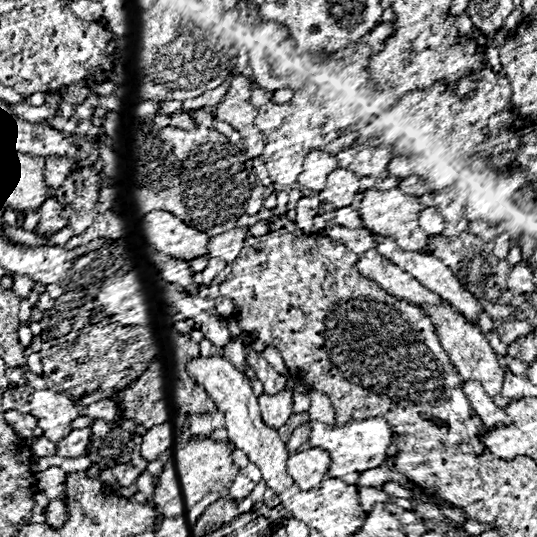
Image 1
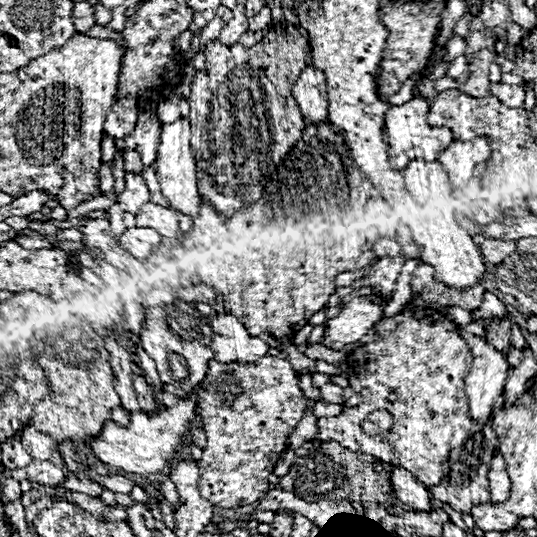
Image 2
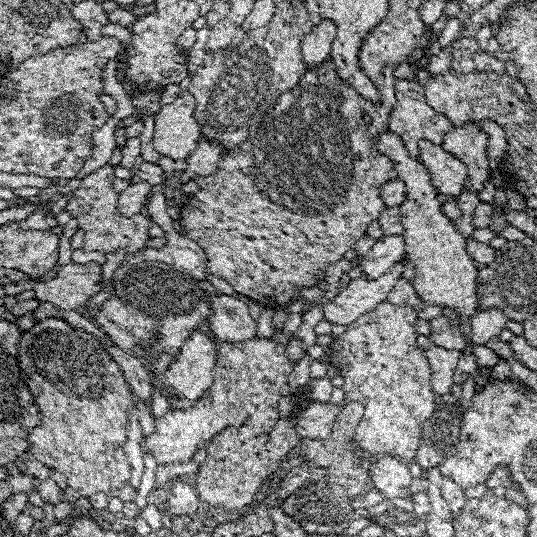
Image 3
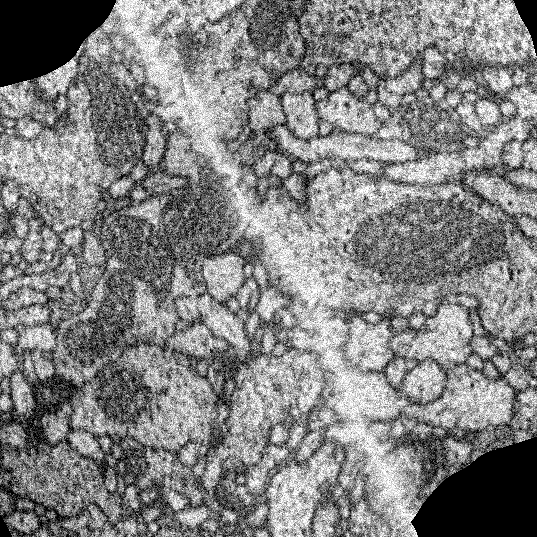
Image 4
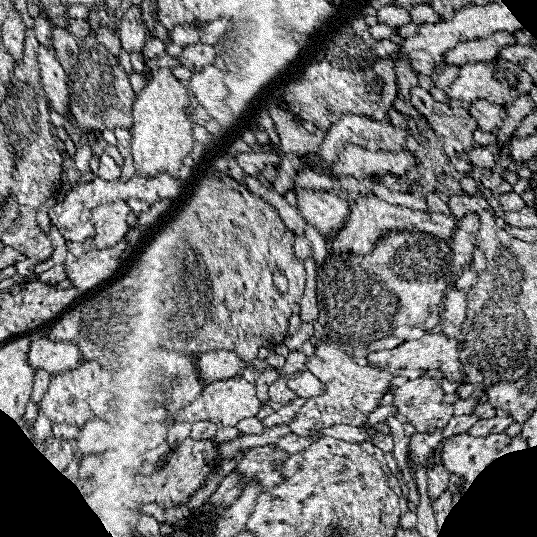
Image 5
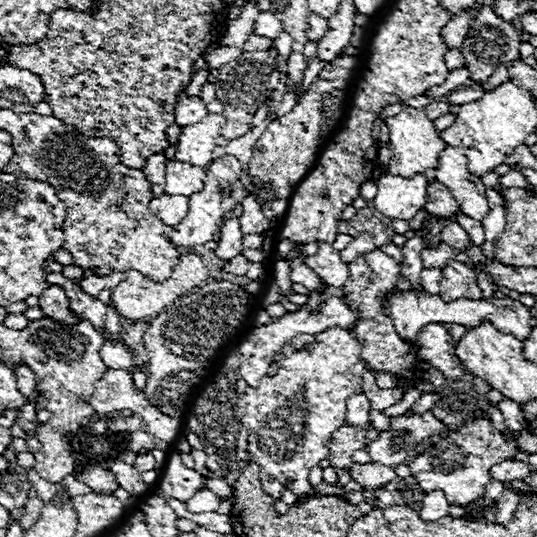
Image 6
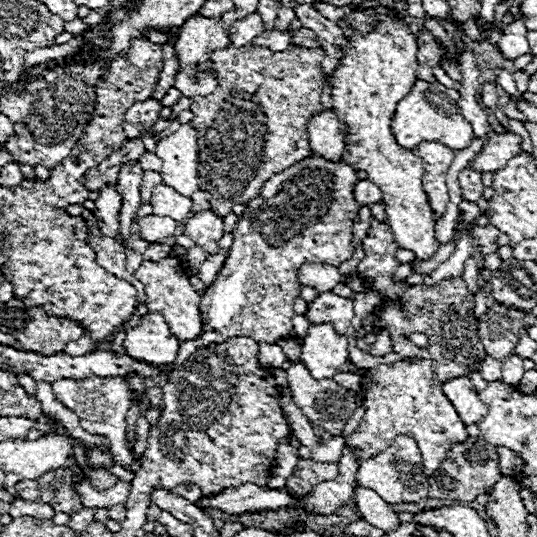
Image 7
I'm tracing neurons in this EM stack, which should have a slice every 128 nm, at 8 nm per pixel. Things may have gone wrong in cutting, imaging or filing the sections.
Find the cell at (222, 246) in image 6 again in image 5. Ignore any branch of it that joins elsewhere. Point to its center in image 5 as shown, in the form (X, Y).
(263, 381)

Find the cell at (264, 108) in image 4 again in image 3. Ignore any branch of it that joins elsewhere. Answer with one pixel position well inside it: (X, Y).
(130, 201)

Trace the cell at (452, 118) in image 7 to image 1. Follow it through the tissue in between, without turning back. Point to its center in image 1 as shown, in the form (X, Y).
(355, 446)

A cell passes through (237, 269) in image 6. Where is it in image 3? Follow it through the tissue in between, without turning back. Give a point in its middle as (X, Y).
(93, 202)

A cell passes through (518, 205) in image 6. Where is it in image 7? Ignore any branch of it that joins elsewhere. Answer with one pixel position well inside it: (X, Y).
(501, 328)

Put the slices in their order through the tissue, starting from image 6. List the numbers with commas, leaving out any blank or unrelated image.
6, 4, 1, 5, 3, 2, 7

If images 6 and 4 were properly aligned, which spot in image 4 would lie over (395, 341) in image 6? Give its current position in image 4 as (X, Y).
(260, 422)

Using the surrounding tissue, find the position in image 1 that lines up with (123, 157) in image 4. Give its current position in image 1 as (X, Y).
(189, 80)

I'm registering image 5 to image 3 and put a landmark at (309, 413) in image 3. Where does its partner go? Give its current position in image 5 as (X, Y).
(303, 86)

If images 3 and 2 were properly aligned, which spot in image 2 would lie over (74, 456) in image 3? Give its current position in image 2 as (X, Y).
(65, 433)

